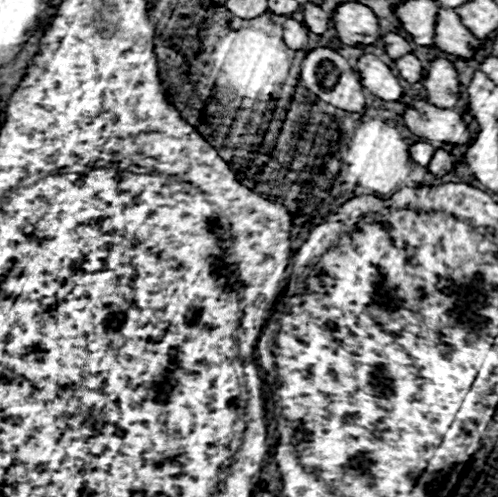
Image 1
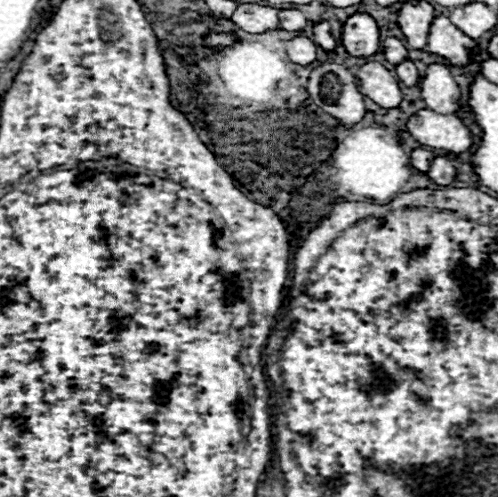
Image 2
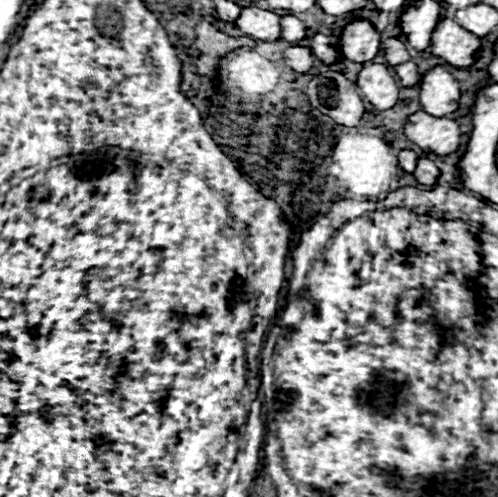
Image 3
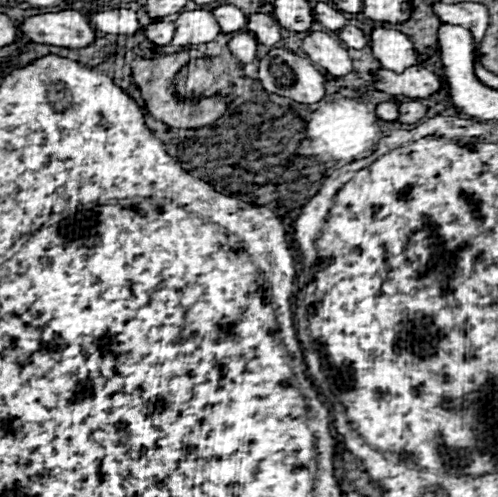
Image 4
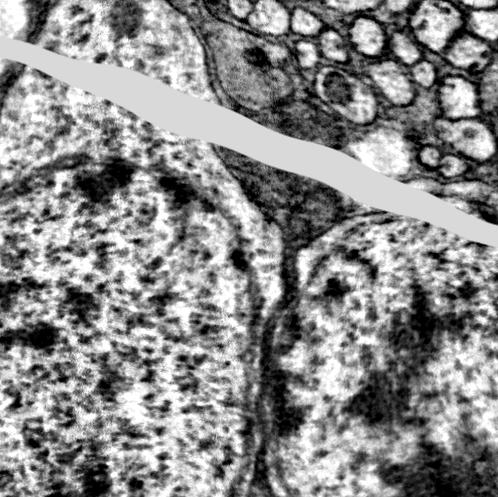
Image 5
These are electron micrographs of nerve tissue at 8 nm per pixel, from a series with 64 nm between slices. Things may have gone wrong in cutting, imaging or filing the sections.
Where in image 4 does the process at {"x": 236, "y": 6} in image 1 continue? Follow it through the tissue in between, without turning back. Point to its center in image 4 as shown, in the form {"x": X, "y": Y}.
{"x": 193, "y": 29}

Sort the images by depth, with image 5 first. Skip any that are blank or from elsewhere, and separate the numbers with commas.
5, 4, 3, 2, 1

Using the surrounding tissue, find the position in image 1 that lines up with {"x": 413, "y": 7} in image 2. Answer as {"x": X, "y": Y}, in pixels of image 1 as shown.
{"x": 420, "y": 7}

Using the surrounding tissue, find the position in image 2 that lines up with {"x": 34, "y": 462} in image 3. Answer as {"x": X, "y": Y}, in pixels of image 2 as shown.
{"x": 39, "y": 464}

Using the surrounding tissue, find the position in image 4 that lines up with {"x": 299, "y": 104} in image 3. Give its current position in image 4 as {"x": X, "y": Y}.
{"x": 252, "y": 93}

